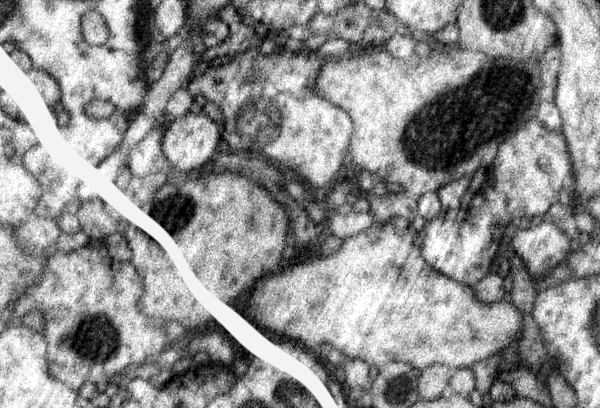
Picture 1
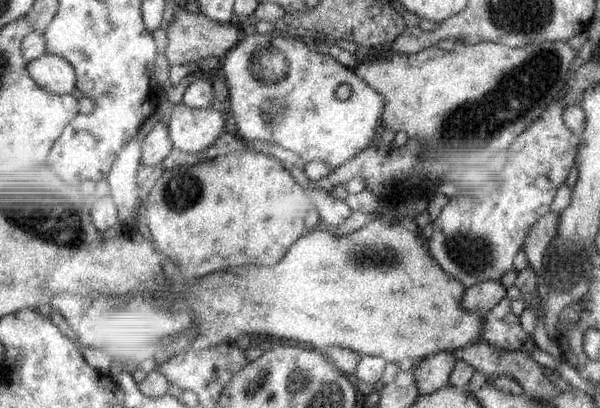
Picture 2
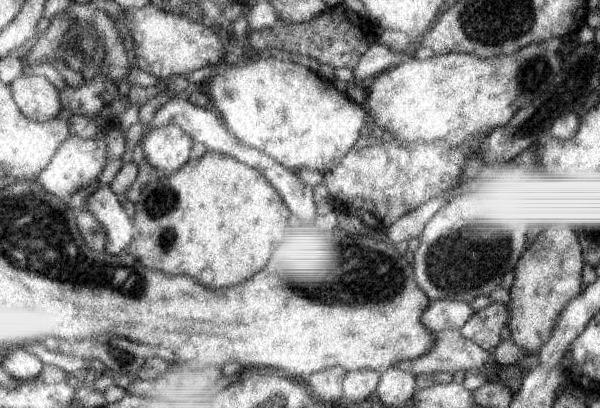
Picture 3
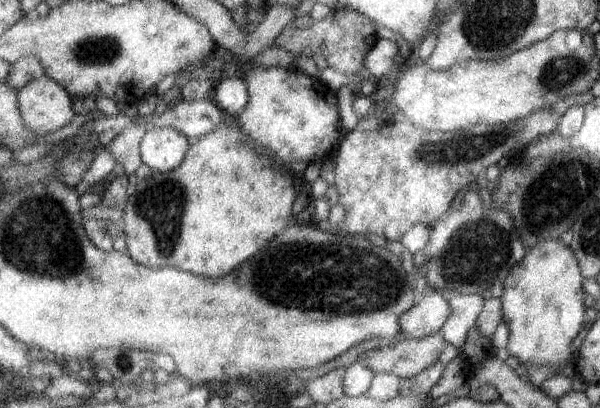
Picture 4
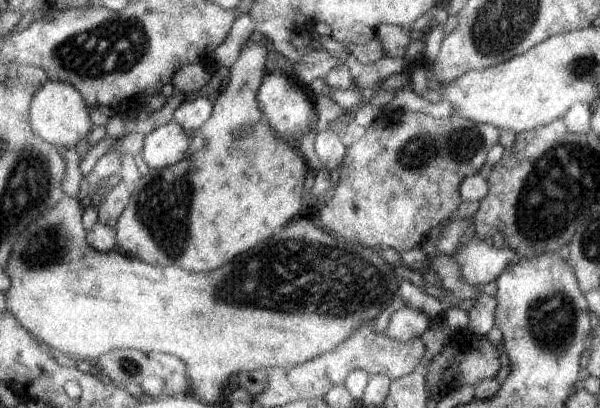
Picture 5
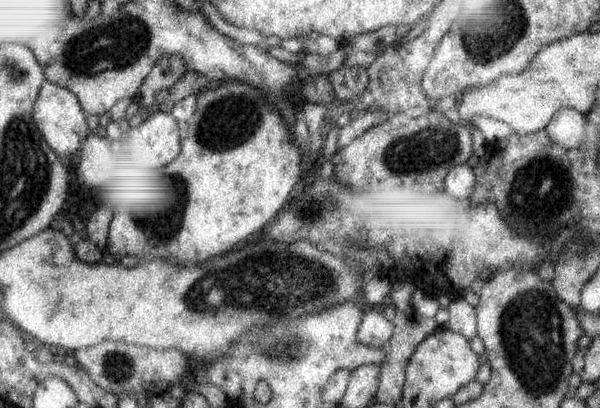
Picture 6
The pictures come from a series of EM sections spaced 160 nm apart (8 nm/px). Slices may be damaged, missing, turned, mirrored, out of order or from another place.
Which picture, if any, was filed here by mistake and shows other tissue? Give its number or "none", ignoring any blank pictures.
none

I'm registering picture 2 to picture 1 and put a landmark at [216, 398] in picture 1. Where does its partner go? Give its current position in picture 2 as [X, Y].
[237, 373]

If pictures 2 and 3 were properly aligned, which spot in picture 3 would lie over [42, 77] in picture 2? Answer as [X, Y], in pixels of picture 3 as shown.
[21, 100]

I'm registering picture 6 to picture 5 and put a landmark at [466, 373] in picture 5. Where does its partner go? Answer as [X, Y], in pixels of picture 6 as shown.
[446, 379]

